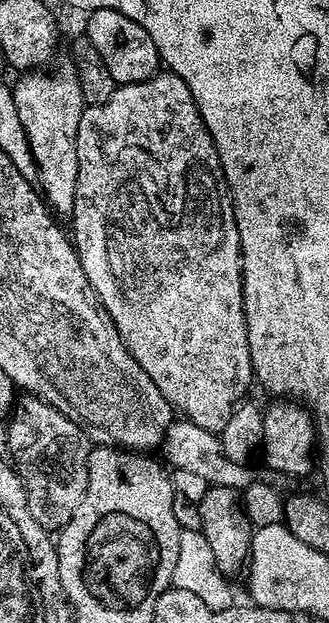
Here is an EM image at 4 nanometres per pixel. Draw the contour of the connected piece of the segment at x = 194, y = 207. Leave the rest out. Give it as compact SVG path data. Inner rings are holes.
M168 69L138 83L120 84L107 101L86 106L83 117L79 121L77 160L79 161L79 181L75 189L75 205L71 216L71 222L73 222L71 239L81 259L83 273L87 273L87 281L97 295L97 302L109 314L109 320L115 325L131 357L135 357L143 373L147 373L147 377L155 381L159 393L163 393L163 397L169 402L174 412L180 413L200 429L219 433L227 425L238 403L246 398L245 390L251 385L254 386L255 376L247 341L245 294L241 288L243 282L241 244L230 241L221 247L221 238L225 235L225 227L221 224L223 168L215 141L195 105L195 97L191 97L191 89L187 89L184 81Z

